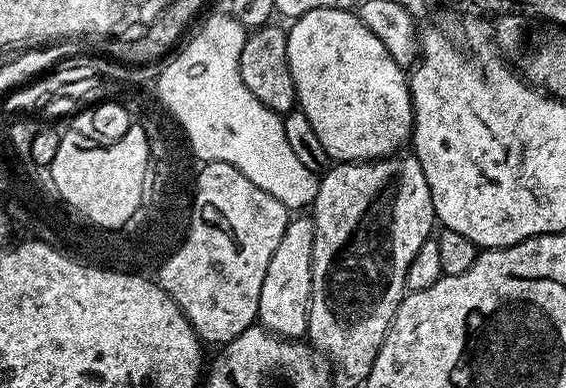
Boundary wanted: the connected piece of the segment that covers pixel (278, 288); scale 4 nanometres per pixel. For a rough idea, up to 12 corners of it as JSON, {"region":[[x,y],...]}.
{"region":[[310,216],[288,220],[261,282],[258,324],[299,339],[313,283]]}

